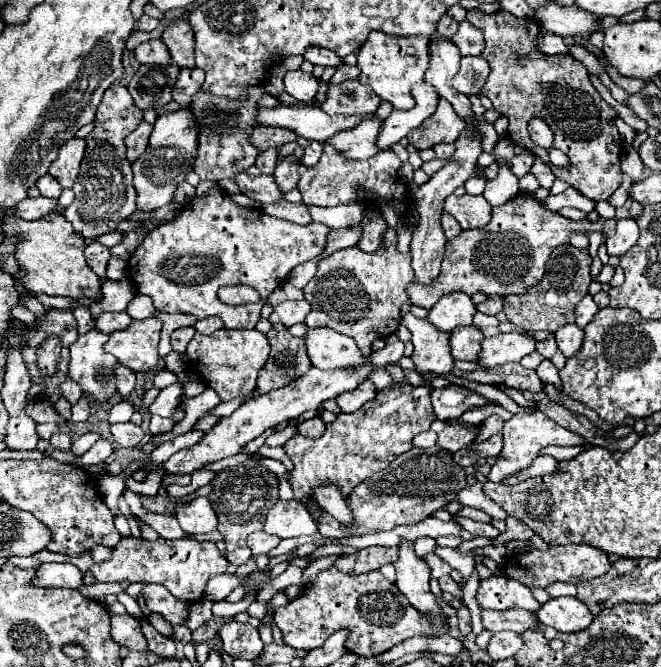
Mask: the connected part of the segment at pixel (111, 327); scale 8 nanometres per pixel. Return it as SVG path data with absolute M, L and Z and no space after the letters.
M126 311L120 313L100 313L96 317L96 329L100 329L102 333L112 333L118 329L126 329L130 325L132 317Z

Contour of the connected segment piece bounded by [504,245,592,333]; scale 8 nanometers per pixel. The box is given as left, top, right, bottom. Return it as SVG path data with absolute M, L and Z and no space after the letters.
M560 245L554 249L546 263L546 273L534 293L526 295L508 295L504 299L504 313L510 323L526 329L526 331L550 331L554 333L562 325L574 323L574 307L588 293L590 285L590 263L592 257L588 249L578 249L574 245Z

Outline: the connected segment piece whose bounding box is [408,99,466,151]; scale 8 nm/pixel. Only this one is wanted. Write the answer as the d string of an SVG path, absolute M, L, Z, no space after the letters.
M446 99L438 101L438 109L418 129L408 133L408 141L420 151L430 149L436 143L452 143L462 133L466 123L456 115Z

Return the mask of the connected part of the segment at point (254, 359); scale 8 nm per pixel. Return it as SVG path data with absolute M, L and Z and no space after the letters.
M218 329L214 335L196 333L190 341L186 355L188 367L192 365L204 377L204 383L212 387L222 401L232 401L236 397L250 401L256 387L256 377L270 353L268 337L256 329Z

